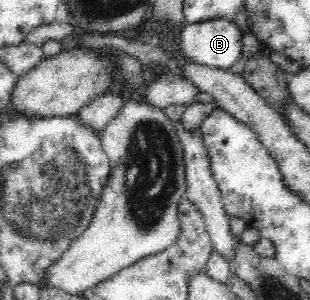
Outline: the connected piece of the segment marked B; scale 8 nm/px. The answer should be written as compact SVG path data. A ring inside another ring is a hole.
M228 20L200 21L198 24L187 23L180 31L179 50L189 64L206 66L212 69L230 69L242 55L243 33Z

